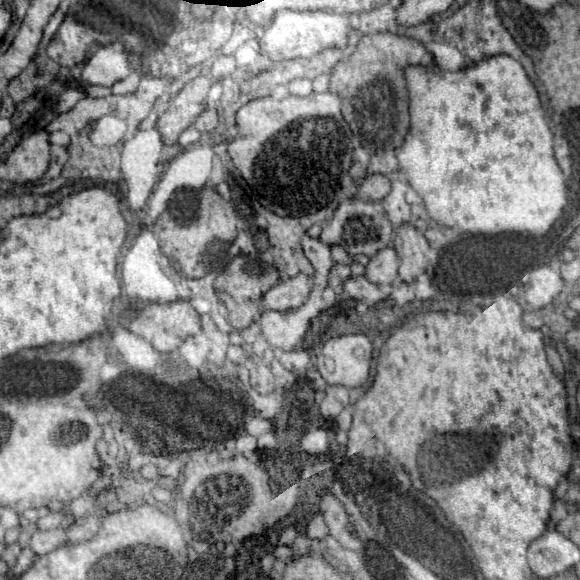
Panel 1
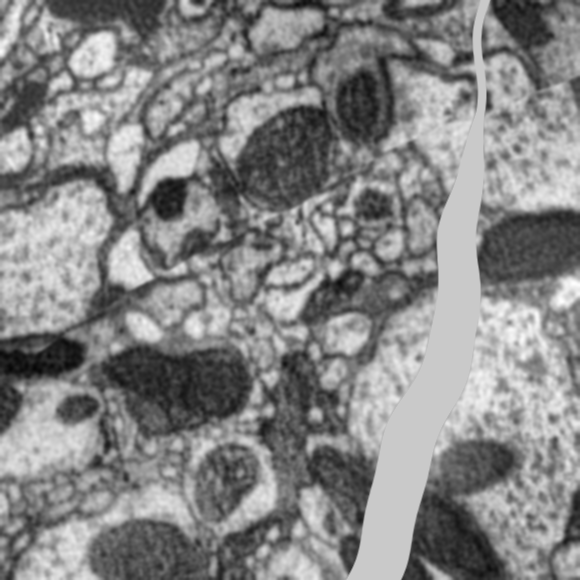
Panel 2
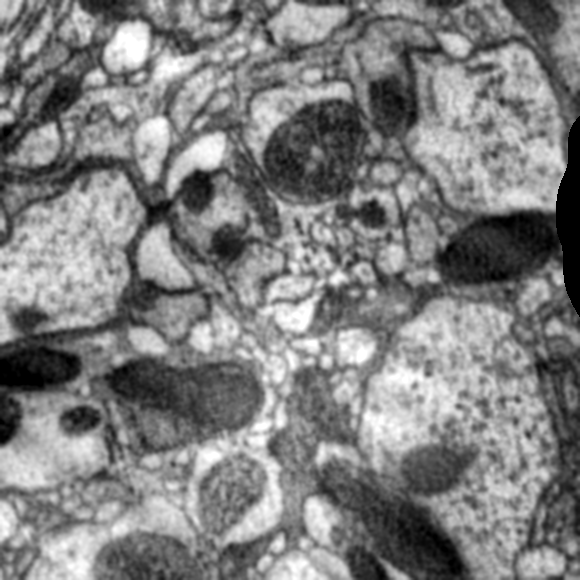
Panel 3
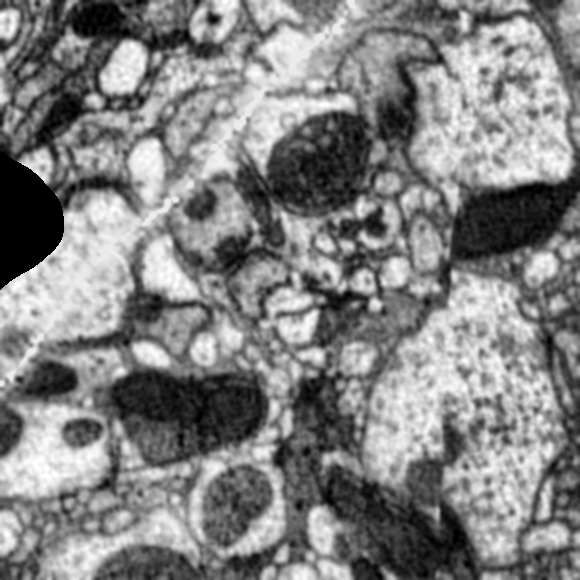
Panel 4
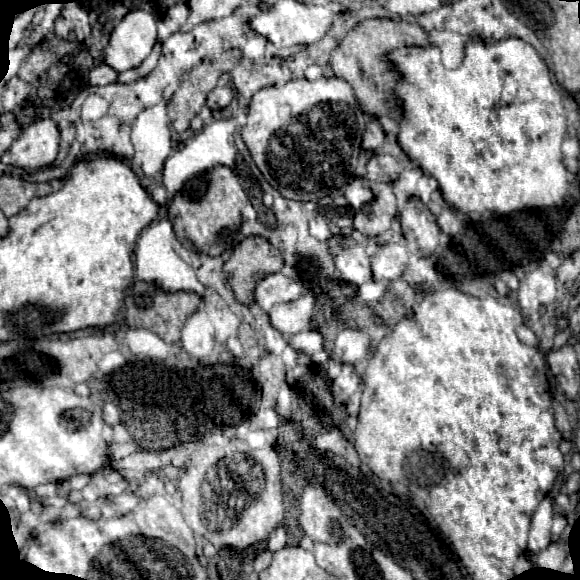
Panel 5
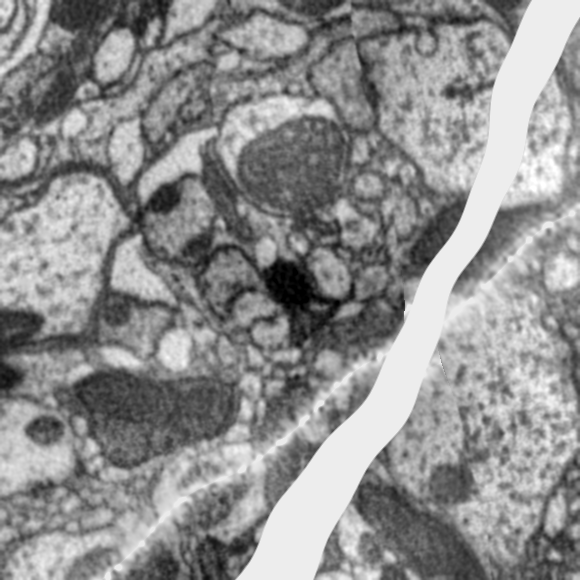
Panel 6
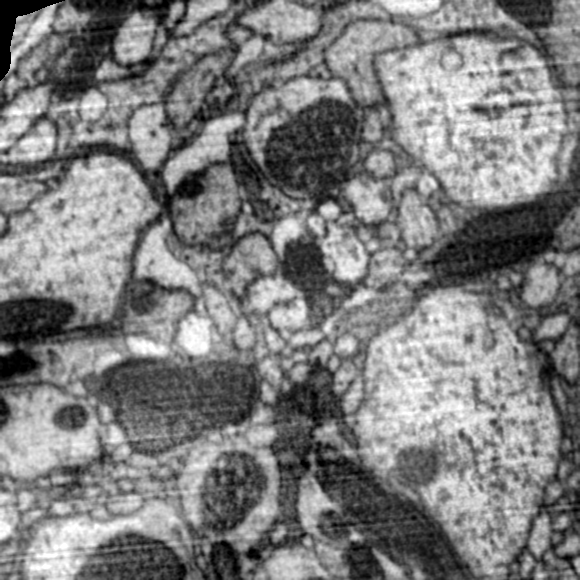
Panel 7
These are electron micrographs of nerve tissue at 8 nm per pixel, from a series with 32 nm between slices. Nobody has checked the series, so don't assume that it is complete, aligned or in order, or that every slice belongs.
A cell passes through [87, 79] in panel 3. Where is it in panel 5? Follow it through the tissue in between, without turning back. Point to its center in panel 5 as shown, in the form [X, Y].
[104, 74]

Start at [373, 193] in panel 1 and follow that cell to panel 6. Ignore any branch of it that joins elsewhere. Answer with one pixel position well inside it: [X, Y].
[369, 186]

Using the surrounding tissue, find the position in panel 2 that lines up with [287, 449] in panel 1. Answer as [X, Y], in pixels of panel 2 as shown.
[288, 423]

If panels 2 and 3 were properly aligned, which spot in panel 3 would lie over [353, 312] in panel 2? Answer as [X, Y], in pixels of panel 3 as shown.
[362, 325]

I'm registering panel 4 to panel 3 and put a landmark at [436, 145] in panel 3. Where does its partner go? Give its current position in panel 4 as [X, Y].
[440, 157]

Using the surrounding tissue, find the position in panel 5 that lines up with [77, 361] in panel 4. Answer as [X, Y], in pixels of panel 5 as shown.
[73, 349]

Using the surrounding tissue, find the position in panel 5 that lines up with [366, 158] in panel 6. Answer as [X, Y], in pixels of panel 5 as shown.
[379, 138]

